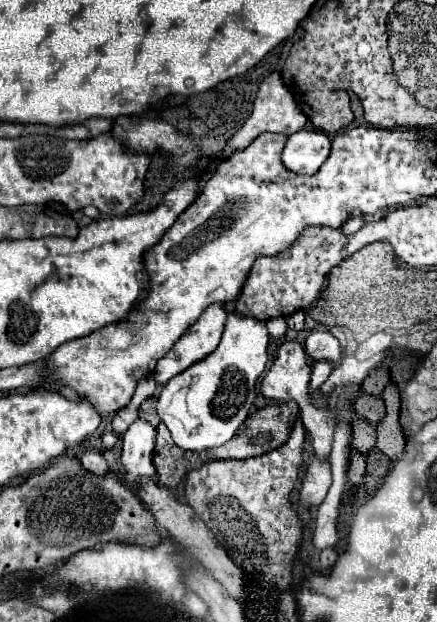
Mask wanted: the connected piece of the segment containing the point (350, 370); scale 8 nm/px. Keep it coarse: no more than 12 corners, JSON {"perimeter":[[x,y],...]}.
{"perimeter":[[344,356],[328,380],[320,394],[328,394],[342,384],[362,384],[368,362],[356,356]]}

